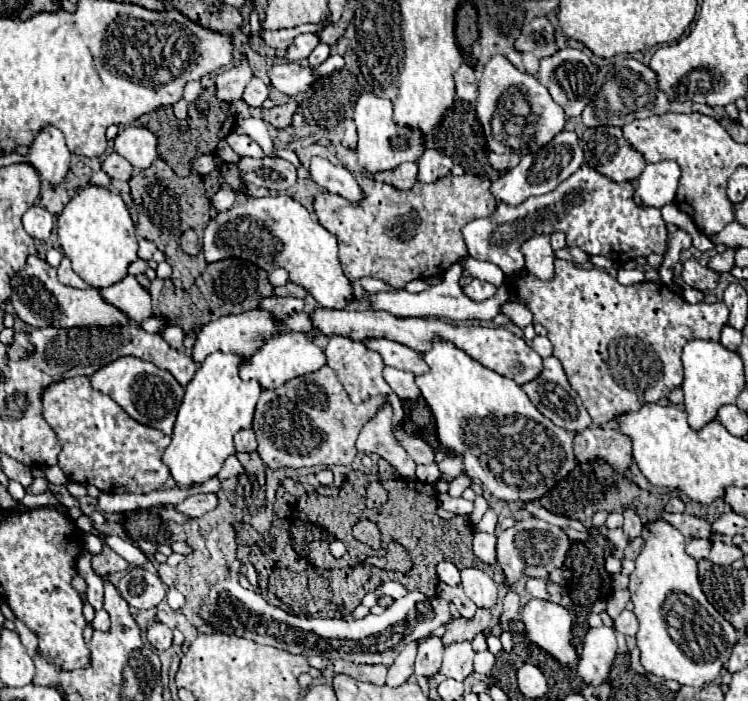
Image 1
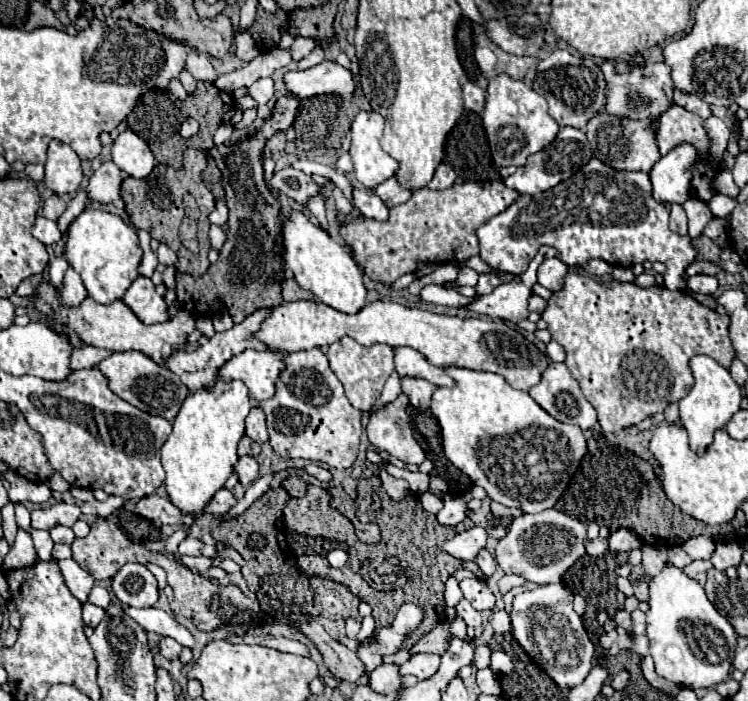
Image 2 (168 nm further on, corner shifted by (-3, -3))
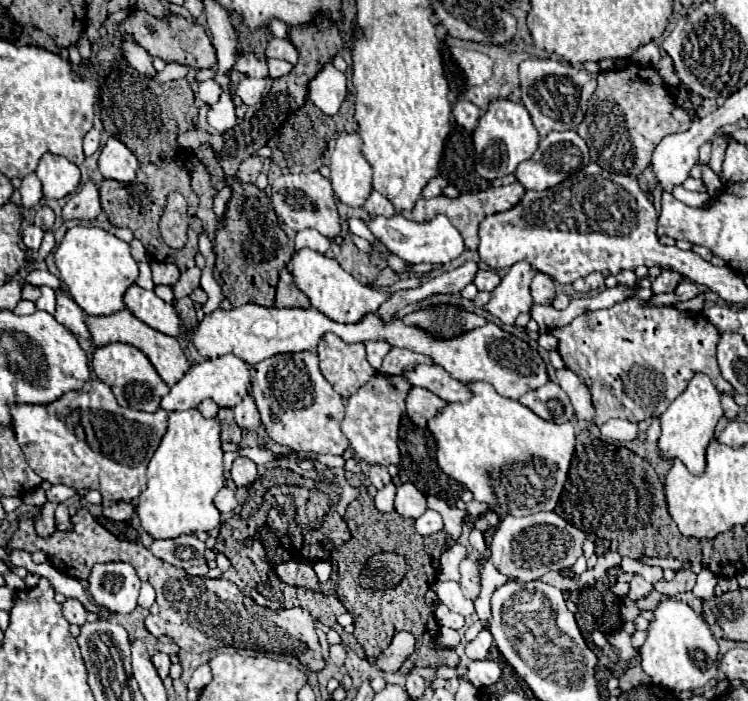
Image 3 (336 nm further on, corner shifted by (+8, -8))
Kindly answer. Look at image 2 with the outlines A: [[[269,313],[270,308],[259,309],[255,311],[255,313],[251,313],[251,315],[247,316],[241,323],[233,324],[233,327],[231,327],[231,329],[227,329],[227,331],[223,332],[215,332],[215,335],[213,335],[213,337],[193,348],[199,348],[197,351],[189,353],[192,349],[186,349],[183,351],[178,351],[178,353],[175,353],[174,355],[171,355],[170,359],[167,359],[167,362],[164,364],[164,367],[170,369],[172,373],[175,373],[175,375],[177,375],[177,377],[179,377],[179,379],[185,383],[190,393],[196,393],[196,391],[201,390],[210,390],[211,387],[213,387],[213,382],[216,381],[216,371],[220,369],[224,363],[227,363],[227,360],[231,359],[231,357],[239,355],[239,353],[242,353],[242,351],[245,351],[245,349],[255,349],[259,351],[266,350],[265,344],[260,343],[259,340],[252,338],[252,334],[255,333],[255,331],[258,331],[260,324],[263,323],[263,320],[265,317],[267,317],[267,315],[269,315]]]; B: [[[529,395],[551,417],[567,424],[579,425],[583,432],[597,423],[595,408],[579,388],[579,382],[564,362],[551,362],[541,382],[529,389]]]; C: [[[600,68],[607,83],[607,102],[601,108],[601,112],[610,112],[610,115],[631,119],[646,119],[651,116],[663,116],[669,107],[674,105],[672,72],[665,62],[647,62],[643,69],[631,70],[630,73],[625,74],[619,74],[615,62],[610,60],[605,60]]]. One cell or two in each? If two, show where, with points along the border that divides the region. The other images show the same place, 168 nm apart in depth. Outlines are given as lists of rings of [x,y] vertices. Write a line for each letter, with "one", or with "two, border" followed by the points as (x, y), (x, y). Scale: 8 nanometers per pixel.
A: one
B: one
C: one

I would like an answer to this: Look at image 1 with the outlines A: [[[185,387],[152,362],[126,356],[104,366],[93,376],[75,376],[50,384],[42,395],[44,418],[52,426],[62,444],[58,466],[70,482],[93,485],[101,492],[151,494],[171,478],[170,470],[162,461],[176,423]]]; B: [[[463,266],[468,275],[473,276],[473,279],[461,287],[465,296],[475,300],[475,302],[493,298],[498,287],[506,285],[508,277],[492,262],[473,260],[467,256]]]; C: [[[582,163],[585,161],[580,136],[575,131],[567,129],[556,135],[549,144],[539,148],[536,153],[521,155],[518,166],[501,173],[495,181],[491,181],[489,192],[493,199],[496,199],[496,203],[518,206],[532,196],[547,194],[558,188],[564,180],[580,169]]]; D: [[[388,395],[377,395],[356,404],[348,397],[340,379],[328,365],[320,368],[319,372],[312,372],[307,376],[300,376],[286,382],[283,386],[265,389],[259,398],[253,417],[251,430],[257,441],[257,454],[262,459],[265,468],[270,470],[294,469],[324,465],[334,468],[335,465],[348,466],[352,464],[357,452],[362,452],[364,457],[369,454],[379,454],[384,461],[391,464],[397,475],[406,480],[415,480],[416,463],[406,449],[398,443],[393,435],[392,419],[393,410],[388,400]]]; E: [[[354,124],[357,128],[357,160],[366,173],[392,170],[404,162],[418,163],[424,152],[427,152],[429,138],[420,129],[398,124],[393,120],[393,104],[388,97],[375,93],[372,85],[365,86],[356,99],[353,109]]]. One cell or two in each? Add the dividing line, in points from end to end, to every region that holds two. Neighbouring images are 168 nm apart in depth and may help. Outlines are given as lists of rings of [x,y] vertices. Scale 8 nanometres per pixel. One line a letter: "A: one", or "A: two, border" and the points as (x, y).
A: two, border (90, 377), (90, 385), (93, 389), (109, 395), (138, 422), (159, 429), (170, 437)
B: two, border (473, 278), (476, 277), (481, 281), (488, 281), (497, 287)
C: one
D: two, border (388, 403), (359, 431), (354, 442), (357, 451)
E: one

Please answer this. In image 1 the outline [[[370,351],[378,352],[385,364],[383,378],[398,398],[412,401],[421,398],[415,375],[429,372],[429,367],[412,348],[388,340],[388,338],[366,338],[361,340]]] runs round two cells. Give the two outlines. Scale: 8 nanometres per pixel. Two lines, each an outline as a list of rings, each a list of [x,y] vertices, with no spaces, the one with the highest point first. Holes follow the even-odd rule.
[[[366,338],[361,342],[370,351],[378,352],[385,366],[412,372],[414,375],[429,372],[428,365],[420,358],[419,353],[400,342],[388,338]]]
[[[385,366],[383,378],[390,386],[392,393],[396,394],[402,401],[412,401],[421,398],[418,385],[415,384],[415,375],[412,372]]]

